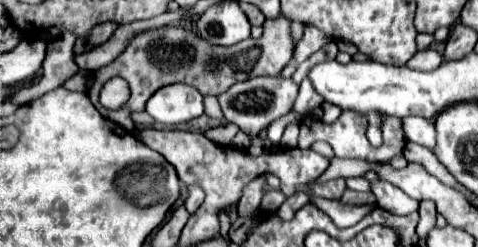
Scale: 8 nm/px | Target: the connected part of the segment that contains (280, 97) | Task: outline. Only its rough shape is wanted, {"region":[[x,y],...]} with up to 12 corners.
{"region":[[254,77],[218,101],[228,123],[256,137],[292,111],[298,83]]}

